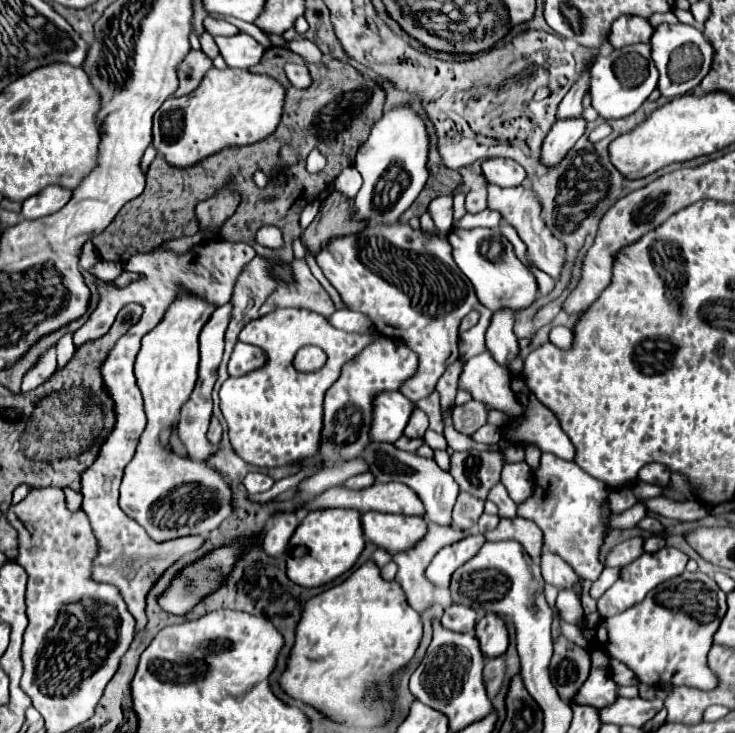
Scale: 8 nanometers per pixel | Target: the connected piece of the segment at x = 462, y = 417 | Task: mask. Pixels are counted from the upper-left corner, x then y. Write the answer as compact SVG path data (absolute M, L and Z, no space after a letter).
M471 400L463 406L455 406L455 410L453 410L455 430L461 434L467 434L467 436L477 432L485 424L485 420L487 420L487 408L483 408L475 400Z

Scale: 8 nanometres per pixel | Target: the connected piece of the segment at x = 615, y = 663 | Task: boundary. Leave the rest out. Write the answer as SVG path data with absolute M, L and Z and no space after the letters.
M611 660L611 676L615 680L617 686L631 686L631 684L637 684L637 678L635 674L623 666L619 660Z

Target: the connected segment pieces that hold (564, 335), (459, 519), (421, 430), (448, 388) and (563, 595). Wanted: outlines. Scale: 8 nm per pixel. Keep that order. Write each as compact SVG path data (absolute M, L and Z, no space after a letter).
M553 326L551 332L549 332L549 340L555 342L557 346L567 348L573 342L573 332L569 328L565 328L565 326Z
M461 492L453 508L453 526L459 526L461 530L473 530L477 526L479 516L483 514L483 504L485 502L481 502L479 498Z
M415 406L413 414L409 418L409 424L405 428L405 434L409 438L419 438L419 436L425 434L425 430L427 430L427 414L419 406Z
M459 360L453 362L451 366L447 366L447 370L443 372L443 376L437 382L437 392L441 394L441 406L443 410L449 408L455 400L457 394L457 378L459 378L459 366L463 366Z
M561 588L559 590L559 596L557 596L557 604L555 606L561 612L561 618L565 618L569 624L579 622L581 614L583 614L581 602L579 602L579 598L575 596L575 592L571 588Z

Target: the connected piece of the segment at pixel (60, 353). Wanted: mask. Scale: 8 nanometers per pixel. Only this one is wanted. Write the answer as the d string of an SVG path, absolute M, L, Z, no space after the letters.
M67 332L67 334L61 336L61 340L57 342L57 364L59 364L59 368L63 368L63 366L69 362L73 350L75 350L75 346L73 346L73 334Z

